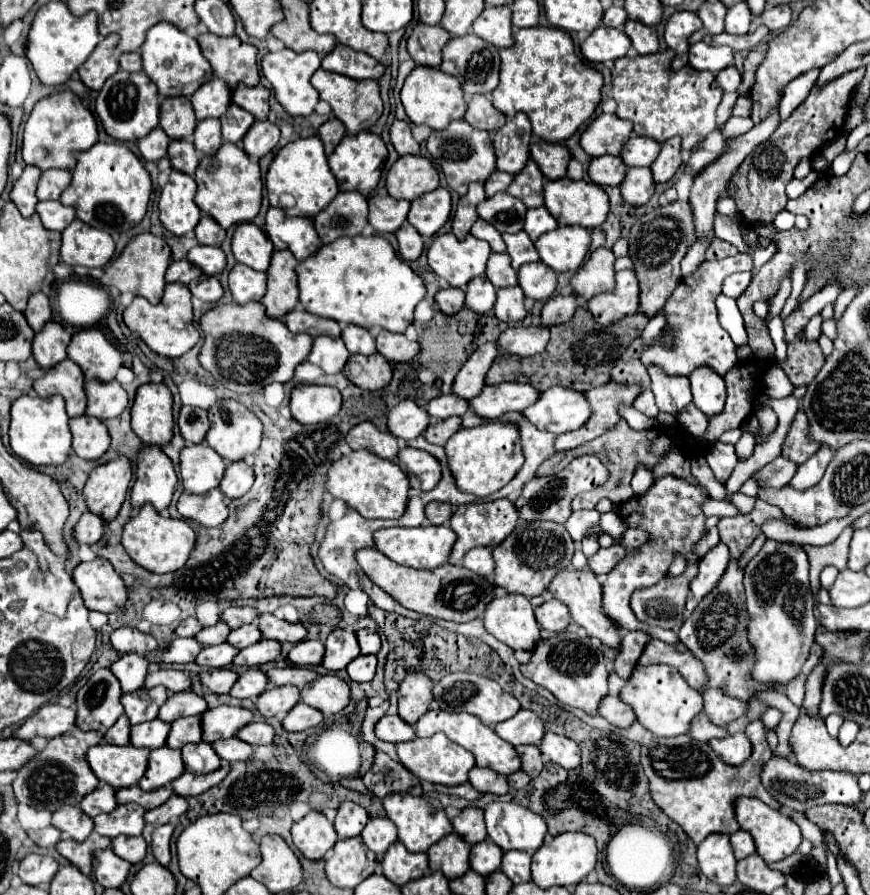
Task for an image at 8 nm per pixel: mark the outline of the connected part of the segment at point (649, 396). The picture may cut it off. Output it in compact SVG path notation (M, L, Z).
M645 389L645 391L637 397L637 401L633 403L633 407L635 407L637 411L641 411L643 415L647 415L647 417L657 417L657 415L659 415L659 409L657 409L657 405L655 405L653 393L651 393L649 389Z

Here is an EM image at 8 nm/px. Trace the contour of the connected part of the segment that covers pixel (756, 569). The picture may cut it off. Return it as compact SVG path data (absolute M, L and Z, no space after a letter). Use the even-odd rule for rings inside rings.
M767 539L761 551L749 561L745 567L745 593L747 593L747 613L749 613L749 641L755 647L755 667L753 677L761 683L779 683L787 685L801 669L805 659L809 657L809 649L815 643L817 619L815 619L815 603L809 589L809 561L807 553L801 545L795 543L779 543Z

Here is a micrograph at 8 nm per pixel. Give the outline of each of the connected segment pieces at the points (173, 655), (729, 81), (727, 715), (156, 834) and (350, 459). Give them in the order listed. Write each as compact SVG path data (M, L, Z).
M175 637L161 653L161 659L167 663L191 663L199 653L201 653L201 645L195 637L193 639Z
M735 65L719 71L719 75L715 77L715 81L719 83L719 87L723 91L737 91L741 85L741 73L735 69Z
M707 689L703 693L705 713L715 725L727 725L747 713L747 703L737 697L727 697L721 689Z
M167 823L167 825L155 827L155 831L153 831L153 843L151 843L153 855L165 867L169 865L169 845L171 845L173 829L175 829L175 823Z
M367 449L351 451L349 455L333 461L327 473L327 489L335 499L343 499L367 519L399 519L407 511L407 473L403 473L403 469L399 469L393 461L383 461L383 457L375 457L375 453Z

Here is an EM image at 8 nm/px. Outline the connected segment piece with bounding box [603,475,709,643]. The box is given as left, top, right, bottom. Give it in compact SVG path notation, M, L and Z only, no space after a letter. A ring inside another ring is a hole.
M667 475L667 477L655 479L645 495L639 495L639 497L635 495L629 501L619 503L619 517L629 527L649 533L649 539L641 547L631 549L627 557L607 575L607 581L603 585L603 611L621 629L625 631L643 629L653 639L661 639L665 643L679 643L679 637L673 631L665 631L661 627L649 627L637 621L637 617L629 607L629 597L635 589L643 589L647 585L655 585L655 581L661 581L669 573L669 567L677 555L681 555L687 563L699 563L701 557L695 553L695 547L707 535L707 529L705 529L707 517L701 509L707 499L709 497L697 485L691 485L681 477Z

